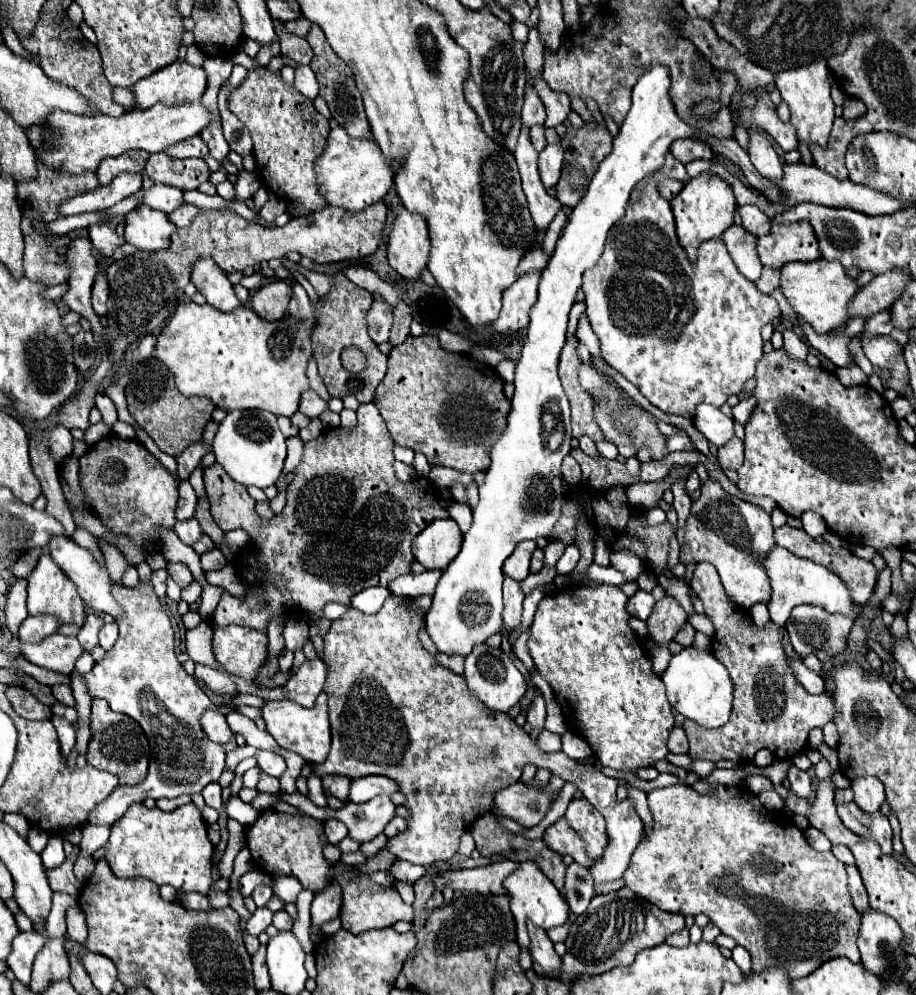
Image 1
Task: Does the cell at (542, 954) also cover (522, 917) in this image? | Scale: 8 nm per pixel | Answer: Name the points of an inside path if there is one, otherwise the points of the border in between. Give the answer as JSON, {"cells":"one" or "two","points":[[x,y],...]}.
{"cells":"two","points":[[528,950],[530,946],[530,938],[527,932],[526,923],[528,921],[531,921],[535,926],[538,926],[539,928],[542,928],[546,931]]}

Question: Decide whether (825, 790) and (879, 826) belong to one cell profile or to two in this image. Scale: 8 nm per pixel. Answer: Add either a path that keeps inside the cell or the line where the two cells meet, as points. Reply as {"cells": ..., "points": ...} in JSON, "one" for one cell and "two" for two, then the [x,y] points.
{"cells":"two","points":[[834,801],[836,805],[837,814],[839,815],[840,820],[843,822],[846,828],[854,832],[854,834],[860,836],[860,838],[862,838]]}

